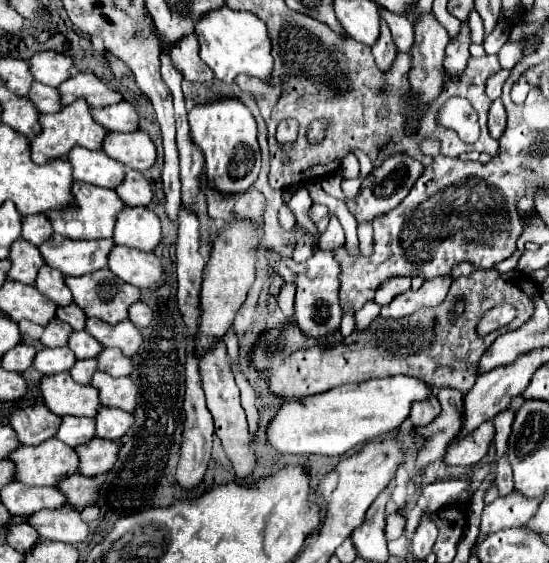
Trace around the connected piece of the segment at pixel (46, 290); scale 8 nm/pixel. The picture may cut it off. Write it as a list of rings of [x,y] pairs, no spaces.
[[[45,265],[45,267],[39,269],[35,287],[37,287],[43,295],[51,297],[57,305],[71,305],[71,303],[73,303],[71,291],[69,291],[69,287],[63,283],[63,277],[65,277],[65,275],[63,275],[61,271],[57,271],[57,269],[51,271],[51,267]]]

